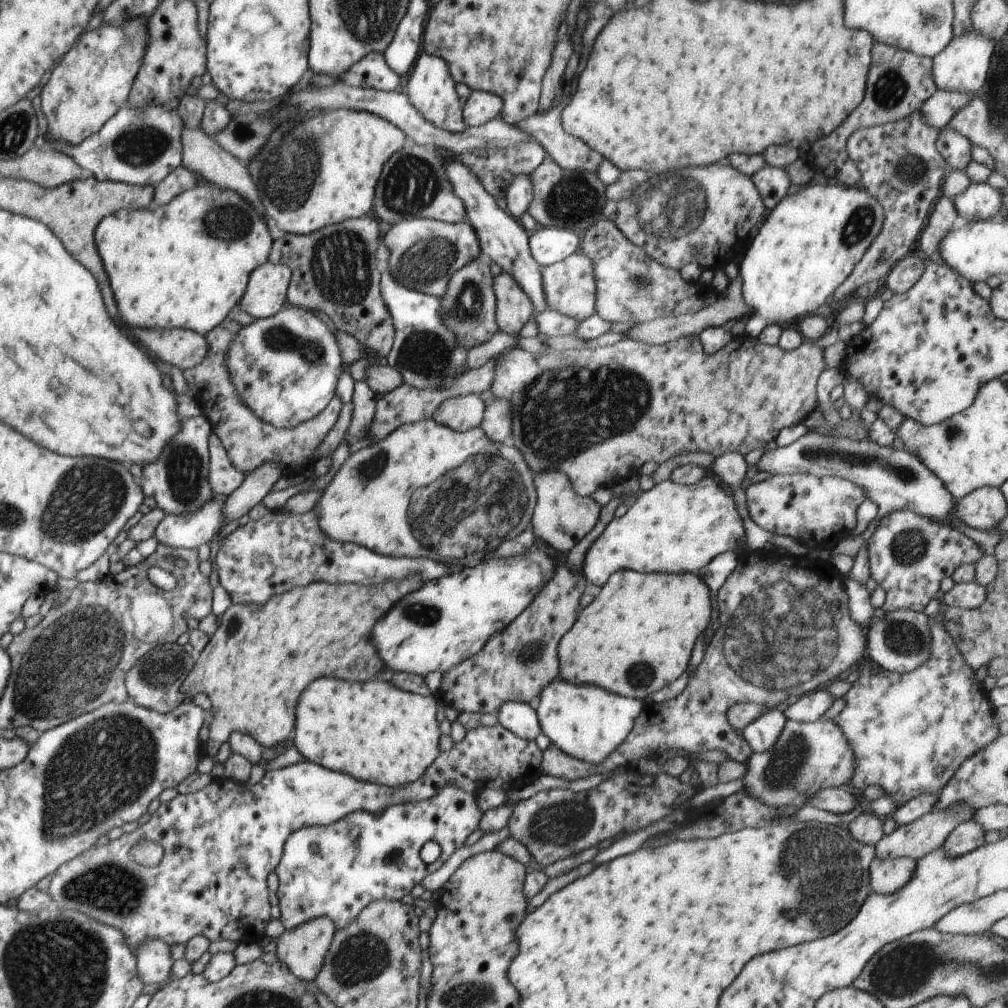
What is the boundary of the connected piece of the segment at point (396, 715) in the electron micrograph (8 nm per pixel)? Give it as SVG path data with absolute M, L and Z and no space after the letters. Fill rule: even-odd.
M320 678L302 692L296 706L294 746L304 759L330 770L348 772L358 780L397 787L415 780L438 758L441 731L436 721L437 695L422 696L393 685L390 681L346 682L338 678Z

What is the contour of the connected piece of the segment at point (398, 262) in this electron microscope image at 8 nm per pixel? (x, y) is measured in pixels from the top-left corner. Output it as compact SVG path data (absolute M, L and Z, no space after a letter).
M411 217L382 231L382 242L390 250L390 259L384 265L392 276L404 286L440 298L447 291L450 277L474 259L481 257L481 248L477 232L466 218L455 223L447 223L436 219Z

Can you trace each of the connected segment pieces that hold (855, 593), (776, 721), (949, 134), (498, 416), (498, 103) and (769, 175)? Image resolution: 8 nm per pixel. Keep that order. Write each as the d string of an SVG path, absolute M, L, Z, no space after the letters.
M854 579L843 580L847 595L849 614L859 625L870 628L874 622L874 606L870 603L871 593L865 584L860 584Z
M772 706L744 728L743 738L753 752L764 752L778 740L787 720L783 711L783 707Z
M948 126L940 130L937 138L937 151L944 157L948 169L965 170L972 161L970 152L971 142Z
M493 397L485 409L481 427L490 440L502 443L512 432L511 402L507 398Z
M474 91L467 98L463 109L463 121L466 127L477 127L501 116L503 100L494 93Z
M766 164L756 174L751 176L759 195L767 208L773 209L781 201L790 188L791 180L783 168L771 167Z

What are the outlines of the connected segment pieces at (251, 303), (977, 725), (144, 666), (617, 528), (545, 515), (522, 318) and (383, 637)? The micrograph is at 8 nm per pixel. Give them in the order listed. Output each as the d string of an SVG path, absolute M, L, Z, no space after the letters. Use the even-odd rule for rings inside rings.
M264 263L250 276L248 290L238 307L258 319L276 315L288 304L287 290L292 275L283 263Z
M939 615L929 616L929 625L933 640L930 658L924 664L909 673L881 668L872 674L870 669L874 662L867 658L857 668L862 672L860 678L851 684L844 696L846 707L833 720L840 725L855 754L855 770L849 786L881 786L886 790L885 794L894 798L898 807L922 793L940 794L967 758L1000 735L998 724L992 718L994 707L988 693L980 683L974 682L975 671L965 663Z
M166 643L158 645L149 650L133 667L127 672L125 685L129 698L144 708L154 709L159 713L167 713L180 706L184 700L189 699L182 692L185 680L193 670L192 656L178 643Z
M711 474L693 485L664 481L654 485L629 504L622 517L614 517L606 530L588 549L583 562L582 574L588 582L602 586L613 572L638 570L638 572L692 573L698 575L715 556L722 553L736 553L737 556L750 551L746 544L746 532L742 517L736 511L736 503L730 494L726 494L722 483L716 482Z
M560 471L536 473L534 484L537 501L531 518L531 526L535 536L542 538L560 552L569 552L596 526L602 506L594 499L580 496L573 489L569 476Z
M504 271L493 276L493 291L497 302L495 319L499 330L518 335L534 312L533 302L518 281Z
M532 547L528 551L516 555L516 556L509 556L509 557L492 557L488 561L481 561L480 564L474 565L473 567L466 567L464 566L458 571L446 573L445 575L442 575L440 578L424 582L424 584L414 592L411 592L410 594L407 594L404 598L401 598L391 609L390 612L386 612L386 616L383 616L380 620L378 620L378 624L374 626L374 632L372 632L372 638L374 638L374 644L376 648L378 648L378 654L382 656L382 660L385 664L385 666L388 666L388 668L392 668L394 672L405 672L405 673L412 673L417 674L423 677L426 677L427 674L430 674L430 672L436 672L436 670L440 671L441 673L445 673L449 668L452 668L453 666L456 666L457 664L460 664L462 661L465 661L466 659L469 659L471 656L474 656L477 652L480 652L482 648L484 648L484 645L486 644L486 641L493 635L496 634L496 632L500 632L503 628L506 628L531 602L536 598L536 595L548 584L548 581L555 575L555 568L557 567L557 564L555 563L554 559L548 554L544 553L542 550L539 550L537 547Z

